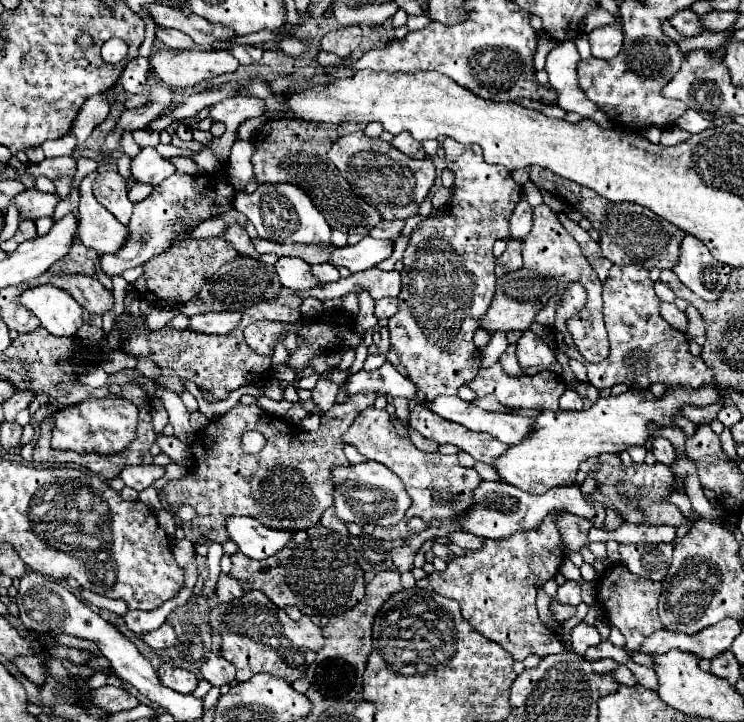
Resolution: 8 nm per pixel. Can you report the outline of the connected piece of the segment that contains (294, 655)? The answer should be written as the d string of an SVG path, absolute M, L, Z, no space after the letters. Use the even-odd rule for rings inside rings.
M250 590L238 600L212 606L206 618L208 626L220 632L220 652L236 666L238 682L250 680L258 672L268 672L292 684L306 676L306 668L314 662L314 656L324 644L322 630L312 622L312 618L302 616L300 620L292 620L270 598L262 596L260 590Z

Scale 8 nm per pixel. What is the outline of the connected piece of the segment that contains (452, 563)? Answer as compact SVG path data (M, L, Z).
M558 510L550 512L544 522L534 530L524 530L502 540L484 538L480 550L466 550L464 556L448 560L444 572L428 576L434 592L452 598L460 604L462 616L486 638L498 642L514 660L524 660L530 654L550 656L560 654L566 646L554 630L548 632L538 618L536 594L548 582L566 558L564 542L556 526Z

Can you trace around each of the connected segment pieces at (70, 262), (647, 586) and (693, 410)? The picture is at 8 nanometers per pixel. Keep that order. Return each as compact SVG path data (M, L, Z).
M76 236L68 254L58 260L56 264L52 264L52 268L48 270L50 274L60 274L60 272L84 272L84 274L94 274L94 264L98 260L98 254L92 248L86 248L80 238Z
M608 568L596 584L596 604L602 608L604 620L616 626L626 638L626 650L640 650L642 642L662 628L658 618L658 598L662 592L660 582L636 578L628 568Z
M724 398L718 400L716 404L710 404L710 406L690 406L690 404L686 404L686 406L680 410L680 414L682 414L684 418L688 418L690 422L694 422L694 424L702 424L702 422L704 422L702 418L710 418L710 422L712 422L712 420L716 418L718 410L720 410L724 404L726 404Z

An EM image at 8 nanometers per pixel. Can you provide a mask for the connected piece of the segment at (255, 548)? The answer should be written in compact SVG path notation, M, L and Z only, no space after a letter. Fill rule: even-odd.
M228 516L226 530L230 534L230 540L238 546L238 550L254 560L274 556L274 552L282 550L290 538L290 532L266 528L250 516Z

